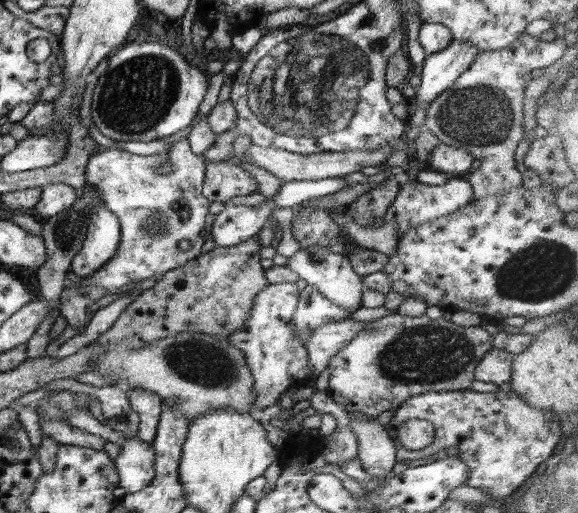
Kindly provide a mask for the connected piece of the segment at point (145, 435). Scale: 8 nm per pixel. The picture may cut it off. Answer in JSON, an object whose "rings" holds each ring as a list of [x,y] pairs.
{"rings":[[[133,388],[133,390],[127,390],[127,399],[129,399],[131,408],[138,412],[140,418],[136,436],[144,444],[152,444],[159,425],[162,408],[161,396],[151,390]]]}

